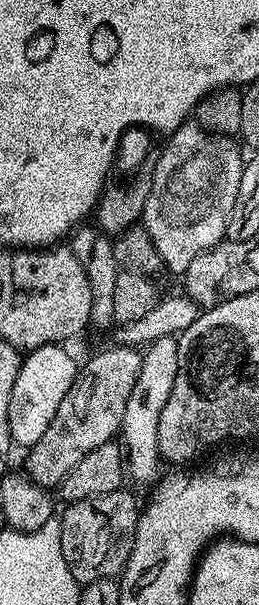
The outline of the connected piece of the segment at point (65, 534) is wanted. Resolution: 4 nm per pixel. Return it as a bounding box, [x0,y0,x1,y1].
[59,488,141,584]

